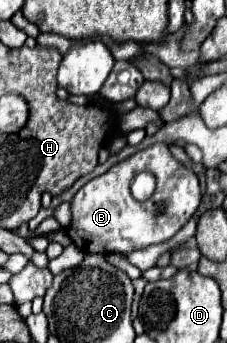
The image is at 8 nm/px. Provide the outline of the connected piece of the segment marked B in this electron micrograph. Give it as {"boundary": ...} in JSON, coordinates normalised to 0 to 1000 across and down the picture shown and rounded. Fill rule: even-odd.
{"boundary":[[[670,417],[643,434],[599,440],[564,464],[493,481],[458,510],[396,522],[308,586],[317,644],[300,656],[300,691],[361,738],[573,738],[643,726],[687,708],[722,708],[767,691],[855,627],[890,580],[872,510],[758,458],[731,417]],[[652,499],[687,516],[687,557],[652,586],[599,586],[573,563],[581,522]]]}

